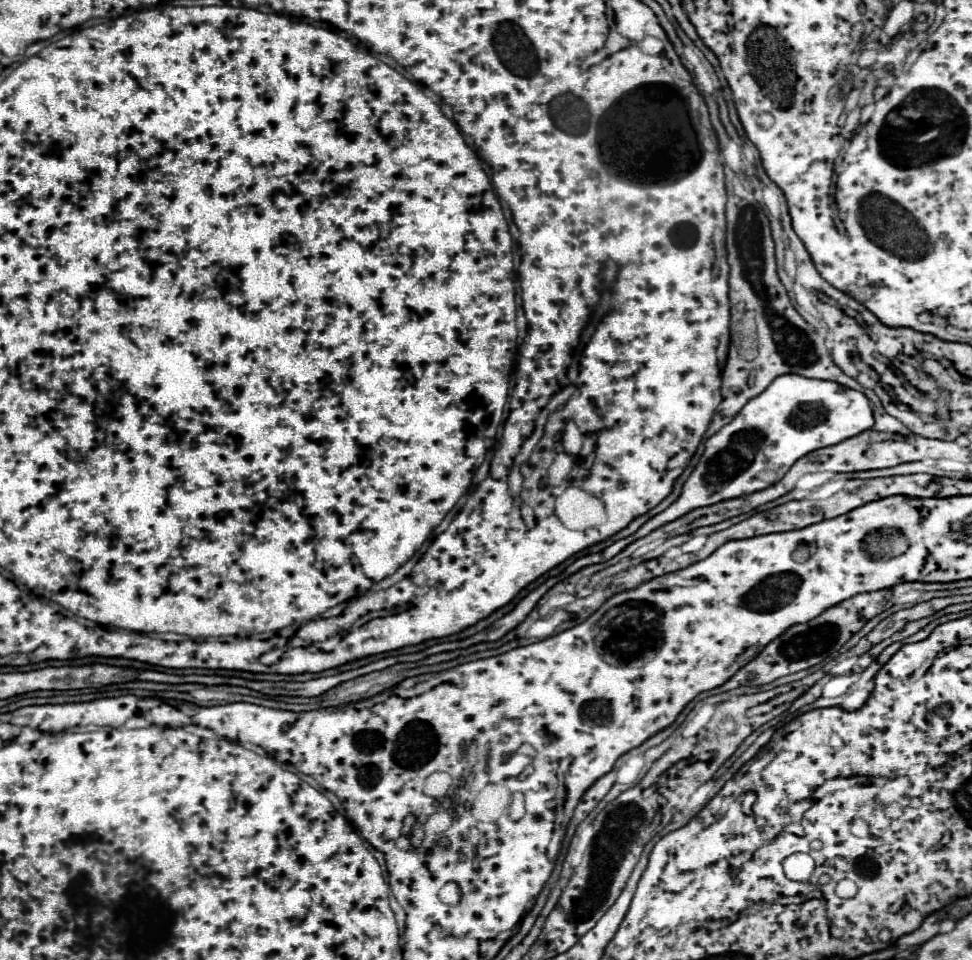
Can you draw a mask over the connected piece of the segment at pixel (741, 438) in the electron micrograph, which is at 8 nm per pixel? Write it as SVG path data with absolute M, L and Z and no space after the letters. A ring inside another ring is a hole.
M797 374L777 376L767 386L765 392L761 392L759 396L749 400L743 406L743 410L727 426L723 426L717 434L713 434L705 442L705 452L703 452L699 464L695 466L695 470L691 472L691 476L683 484L681 496L667 510L663 510L661 514L647 520L635 534L613 542L603 552L585 554L585 556L577 558L571 566L565 568L565 572L561 572L555 578L545 580L541 586L531 590L509 614L495 620L489 628L485 628L485 630L481 630L481 632L477 632L477 634L473 634L465 640L439 642L439 644L427 648L427 656L437 654L437 652L445 652L445 650L455 650L455 648L467 648L467 646L477 644L477 642L499 640L501 636L511 632L535 608L539 598L549 588L553 588L563 578L569 578L571 574L575 574L583 566L607 562L609 558L619 554L631 542L647 536L649 532L653 532L655 528L659 528L667 522L681 518L683 514L687 514L695 508L711 506L711 504L717 504L717 502L723 502L723 500L731 500L731 498L739 498L739 496L745 496L745 494L765 490L765 488L773 486L775 482L779 482L785 476L785 472L805 454L819 450L819 448L825 448L825 446L839 444L839 442L843 442L851 436L857 436L861 432L869 430L871 426L873 426L873 412L871 412L867 396L863 392L839 386L835 382L811 380L811 378L803 378L803 376L797 376Z

